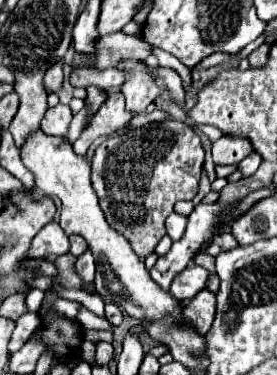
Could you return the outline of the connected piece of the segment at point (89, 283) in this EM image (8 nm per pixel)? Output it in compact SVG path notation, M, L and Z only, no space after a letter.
M88 248L84 254L78 257L76 264L76 270L83 278L83 282L85 282L85 286L87 286L87 290L85 290L89 294L94 294L95 290L93 287L96 266L95 266L95 259Z

